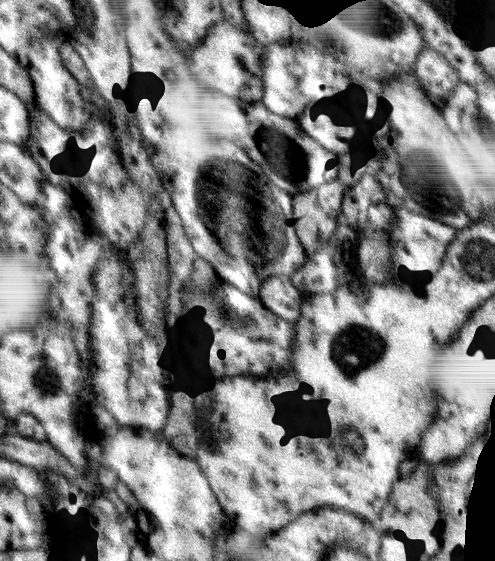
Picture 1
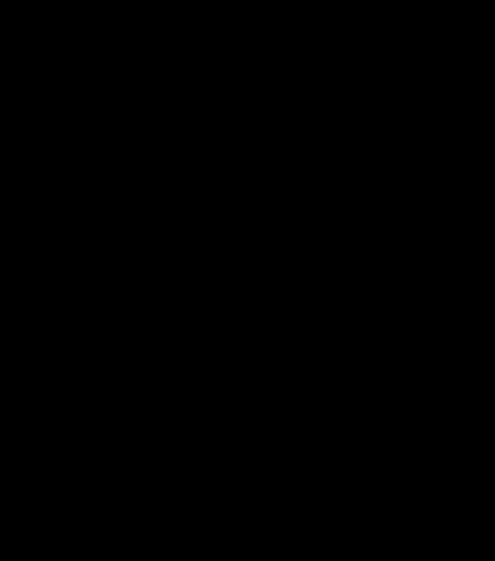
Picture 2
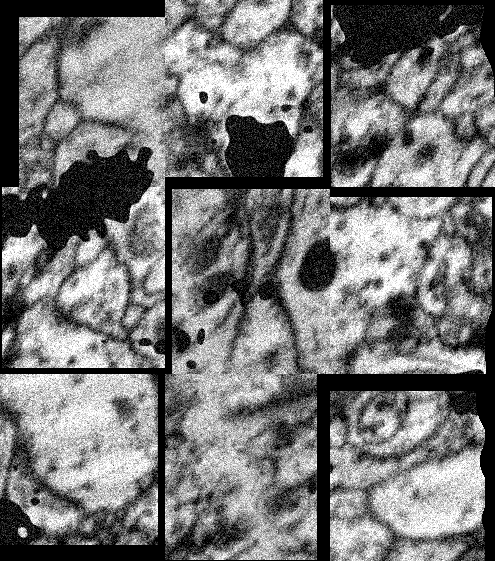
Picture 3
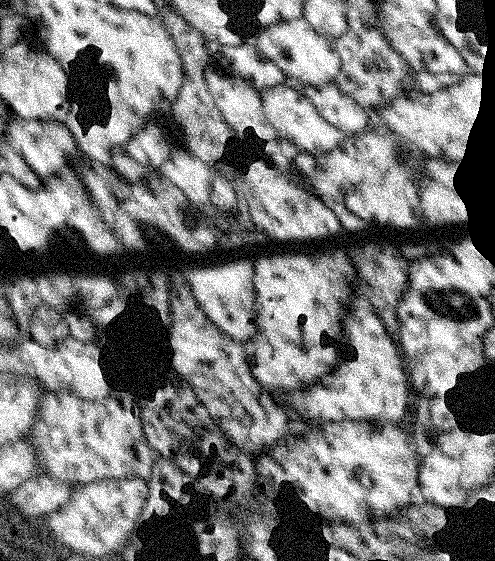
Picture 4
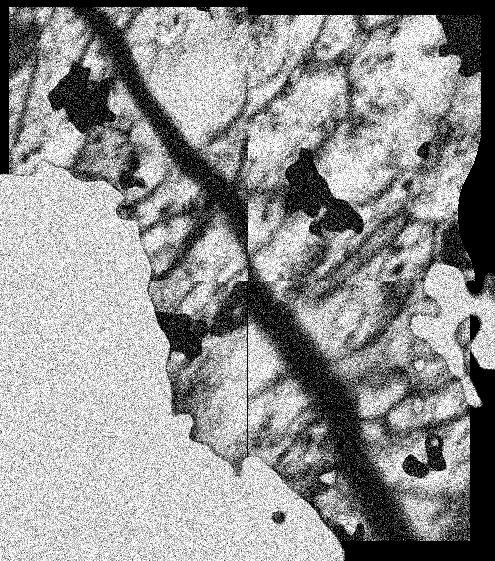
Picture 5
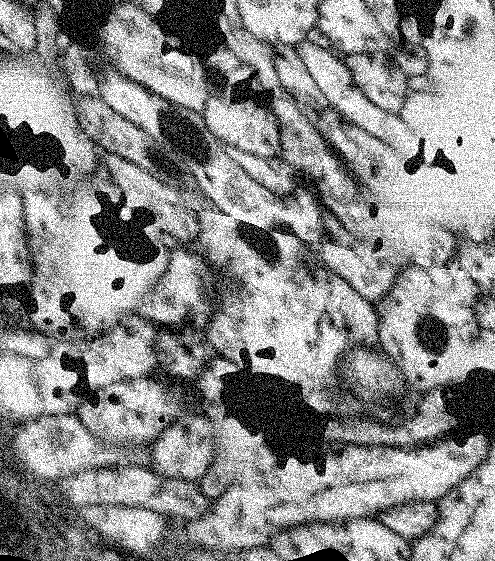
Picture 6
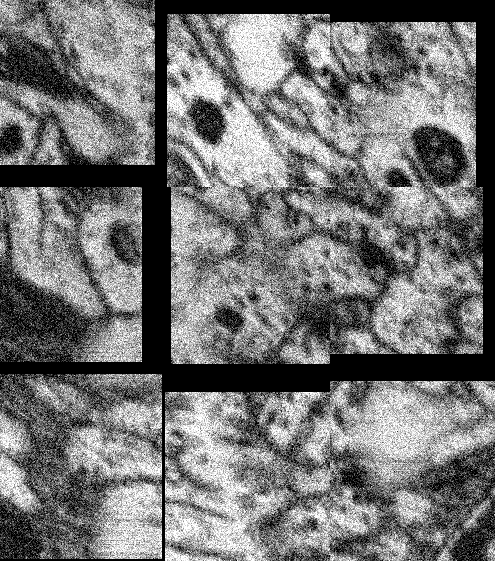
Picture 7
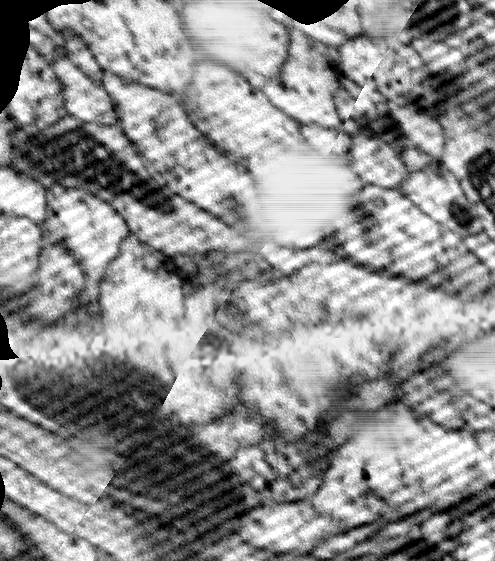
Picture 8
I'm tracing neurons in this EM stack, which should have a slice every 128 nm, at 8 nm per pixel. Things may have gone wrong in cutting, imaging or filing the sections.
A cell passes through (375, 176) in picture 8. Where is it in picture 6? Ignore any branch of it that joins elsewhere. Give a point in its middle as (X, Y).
(374, 74)

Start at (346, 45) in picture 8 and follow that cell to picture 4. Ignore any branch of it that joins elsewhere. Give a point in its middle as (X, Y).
(297, 51)

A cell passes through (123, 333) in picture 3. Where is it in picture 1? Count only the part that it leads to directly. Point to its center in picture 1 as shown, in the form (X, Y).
(280, 297)

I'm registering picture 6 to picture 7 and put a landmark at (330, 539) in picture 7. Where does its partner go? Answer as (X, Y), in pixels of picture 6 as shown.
(316, 498)

